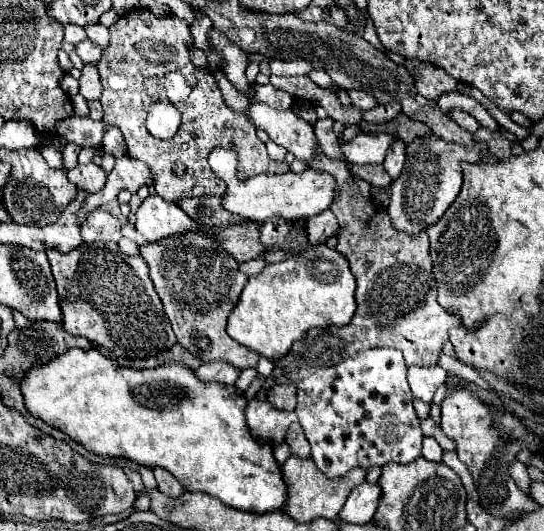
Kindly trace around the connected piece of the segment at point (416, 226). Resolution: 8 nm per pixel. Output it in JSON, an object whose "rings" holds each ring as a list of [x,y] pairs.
{"rings":[[[435,135],[419,137],[411,145],[407,145],[405,169],[401,177],[391,183],[391,203],[387,207],[387,213],[393,221],[393,227],[417,235],[425,231],[431,223],[437,223],[461,191],[461,163],[477,161],[481,151],[485,151],[483,143],[477,143],[473,149],[465,149],[461,145],[445,143]]]}

